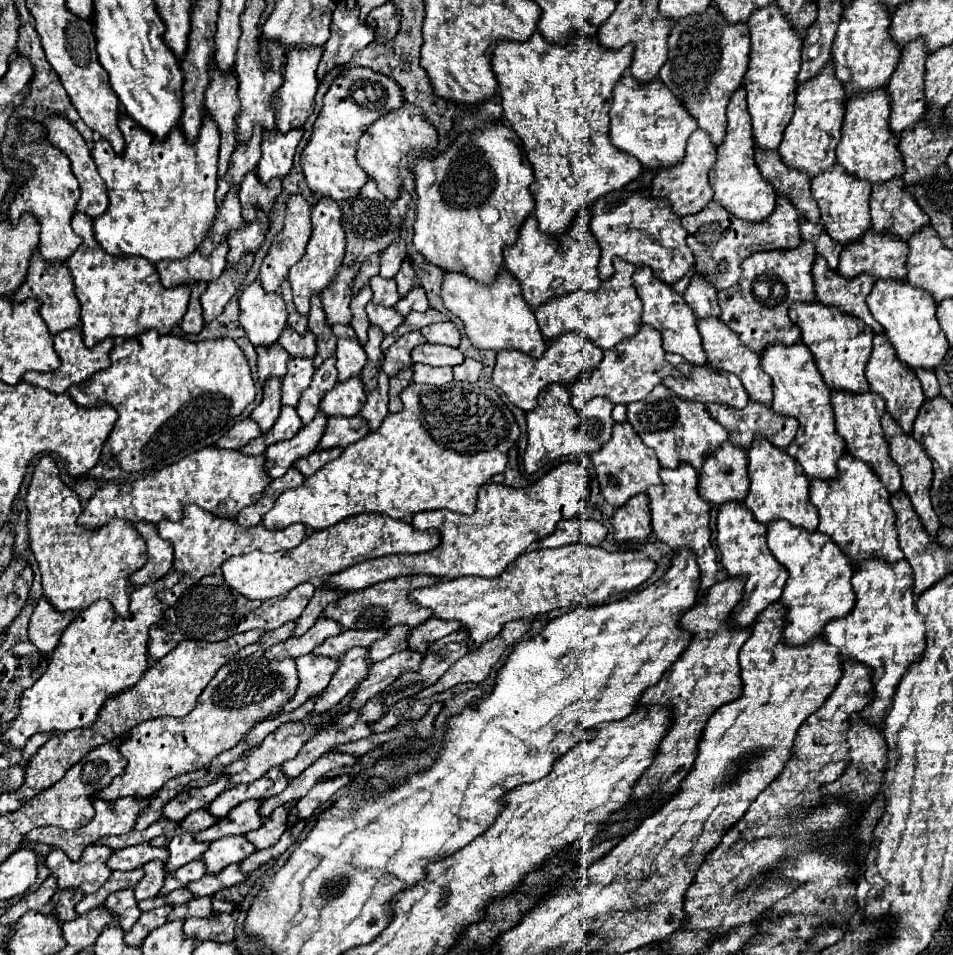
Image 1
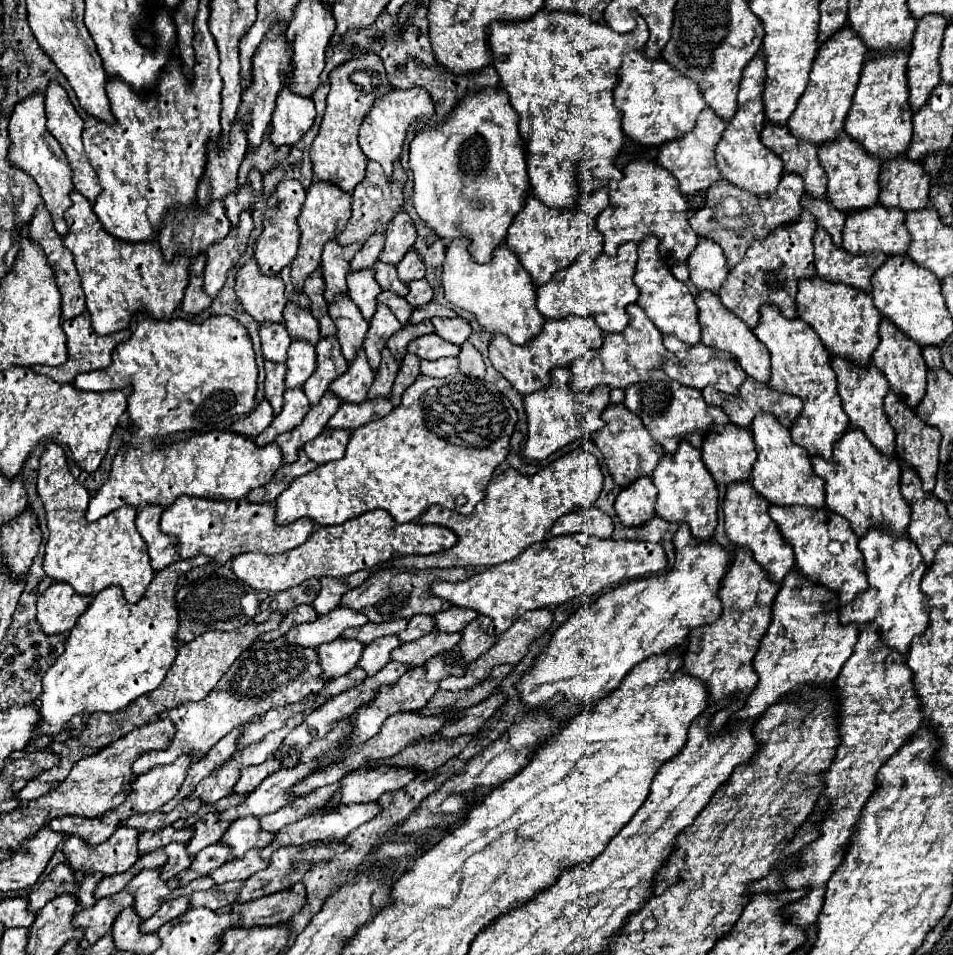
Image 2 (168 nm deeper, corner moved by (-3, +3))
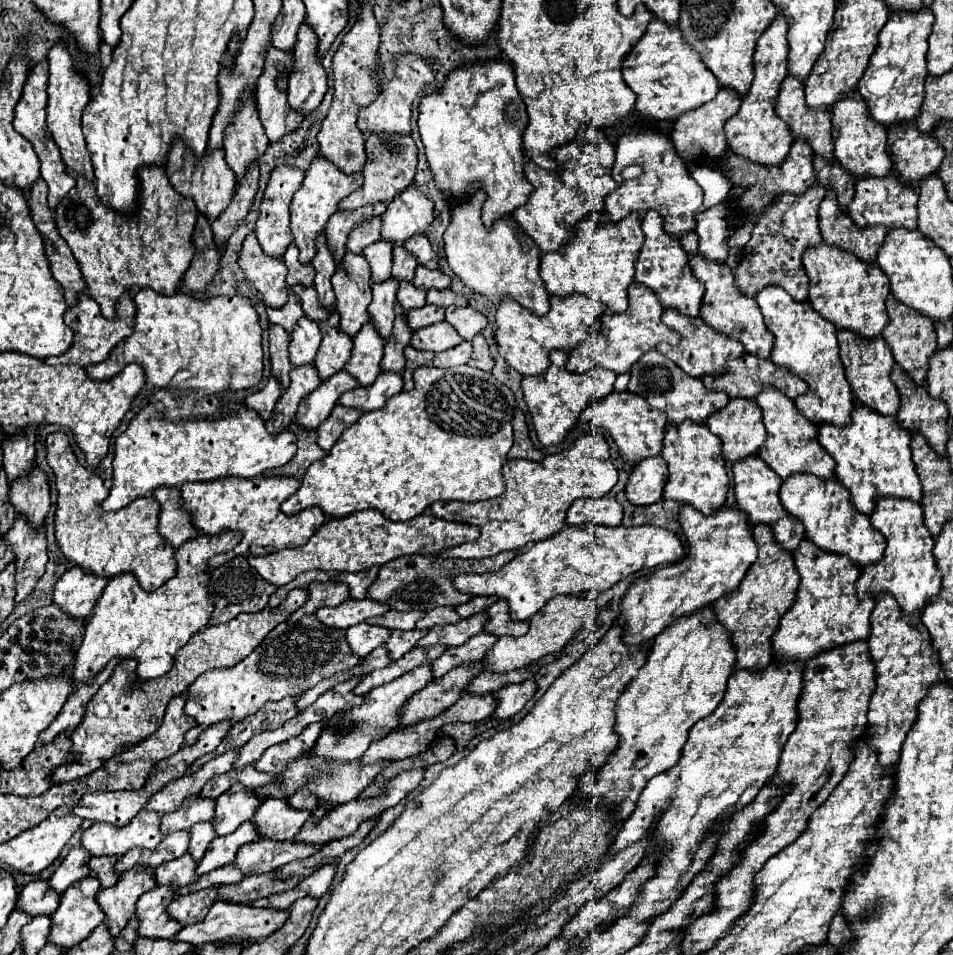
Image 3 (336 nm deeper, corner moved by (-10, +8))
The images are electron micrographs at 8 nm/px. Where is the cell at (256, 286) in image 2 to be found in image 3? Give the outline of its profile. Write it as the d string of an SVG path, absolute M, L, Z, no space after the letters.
M254 234L244 240L238 266L244 276L254 284L254 288L262 294L264 304L270 308L280 308L288 300L288 284L286 284L286 266L278 258L270 258L262 252Z

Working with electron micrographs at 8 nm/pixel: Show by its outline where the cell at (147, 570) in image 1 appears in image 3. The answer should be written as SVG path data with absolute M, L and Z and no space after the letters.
M178 488L156 490L154 498L160 504L158 532L172 548L180 548L184 542L198 536L198 532L194 530L188 514L184 514L180 510L180 490Z

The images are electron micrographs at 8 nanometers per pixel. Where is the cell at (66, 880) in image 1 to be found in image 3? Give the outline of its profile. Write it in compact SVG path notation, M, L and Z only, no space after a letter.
M142 810L126 828L96 822L82 834L82 848L90 856L124 856L132 848L154 850L162 840L160 814Z

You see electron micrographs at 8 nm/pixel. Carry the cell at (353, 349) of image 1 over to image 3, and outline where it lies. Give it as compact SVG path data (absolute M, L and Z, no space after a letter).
M346 252L346 262L338 266L332 288L336 294L336 310L340 314L340 328L350 338L370 322L368 304L372 300L370 266L362 254Z

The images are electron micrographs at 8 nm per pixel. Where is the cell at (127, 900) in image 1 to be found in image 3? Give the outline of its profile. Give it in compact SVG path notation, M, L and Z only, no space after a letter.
M184 854L182 858L158 866L158 870L154 870L154 880L158 886L170 886L172 890L178 892L182 886L188 886L198 878L194 870L196 870L196 862L190 858L190 854Z

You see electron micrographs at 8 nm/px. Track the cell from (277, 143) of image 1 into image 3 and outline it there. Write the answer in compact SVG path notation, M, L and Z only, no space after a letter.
M302 24L298 46L294 46L294 68L288 82L288 104L302 116L312 114L326 94L326 72L318 62L318 38Z

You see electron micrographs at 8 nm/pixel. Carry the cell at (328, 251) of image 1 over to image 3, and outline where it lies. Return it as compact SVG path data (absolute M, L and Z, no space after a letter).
M316 158L312 162L310 170L306 172L304 184L298 190L298 194L294 194L294 202L290 206L292 208L290 228L292 228L292 234L294 234L294 244L300 250L300 262L302 264L310 264L312 258L316 256L316 238L324 232L324 226L326 226L328 218L338 210L338 202L344 200L346 196L350 196L360 186L362 186L362 174L348 176L324 158Z

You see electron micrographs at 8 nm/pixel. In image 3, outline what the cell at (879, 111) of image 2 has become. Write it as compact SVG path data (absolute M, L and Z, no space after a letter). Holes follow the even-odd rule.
M928 8L922 14L902 14L904 18L888 18L886 26L880 30L878 48L870 58L864 78L858 82L858 92L868 106L872 120L884 128L892 124L904 124L918 116L924 102L924 82L926 82L926 50L928 36L934 16ZM898 68L898 72L894 72Z

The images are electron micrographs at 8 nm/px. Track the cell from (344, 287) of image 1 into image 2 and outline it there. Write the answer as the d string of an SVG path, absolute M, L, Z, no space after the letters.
M331 241L327 243L327 247L323 247L321 267L323 267L323 279L325 279L325 299L329 303L335 299L335 295L347 293L345 277L349 273L349 261L361 249L361 245L363 243L351 243L343 247L337 241Z

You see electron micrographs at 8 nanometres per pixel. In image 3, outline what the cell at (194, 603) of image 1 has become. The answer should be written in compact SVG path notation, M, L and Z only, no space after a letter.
M236 556L226 566L212 570L212 576L210 576L210 582L208 582L208 594L214 600L214 612L210 616L210 624L224 624L224 622L236 618L238 614L260 612L268 604L268 598L274 590L276 588L270 586L268 582L264 582L258 576L258 572L248 564L246 556Z

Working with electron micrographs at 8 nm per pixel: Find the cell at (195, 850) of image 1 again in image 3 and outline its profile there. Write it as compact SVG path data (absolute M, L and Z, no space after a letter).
M232 784L218 800L216 812L212 818L214 830L218 836L234 832L242 822L250 820L262 798L254 796L254 790L244 788L242 784Z

